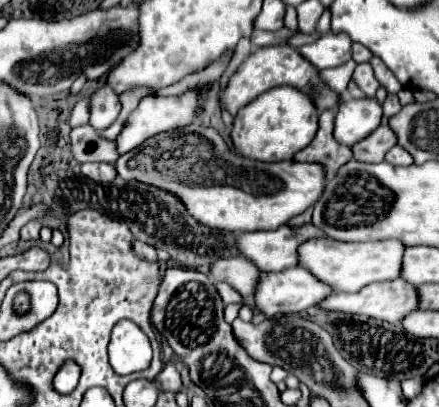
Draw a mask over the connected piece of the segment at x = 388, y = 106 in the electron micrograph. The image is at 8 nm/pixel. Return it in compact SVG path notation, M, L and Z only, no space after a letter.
M387 94L385 102L383 102L383 116L393 116L401 110L401 104L399 104L399 98L395 94Z

